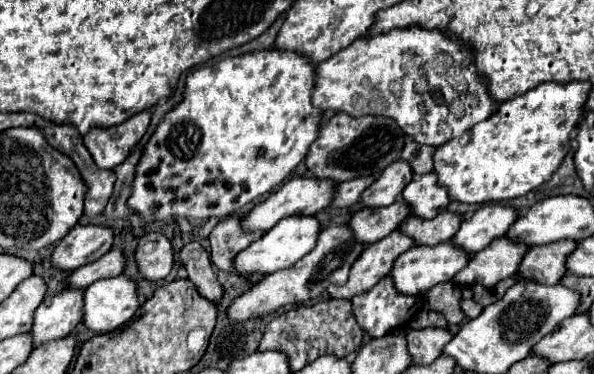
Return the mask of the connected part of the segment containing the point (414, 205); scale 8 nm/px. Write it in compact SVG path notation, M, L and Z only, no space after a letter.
M427 173L415 177L405 189L403 199L409 203L411 213L423 219L431 219L447 209L451 199L447 197L447 189L435 181L435 173Z

